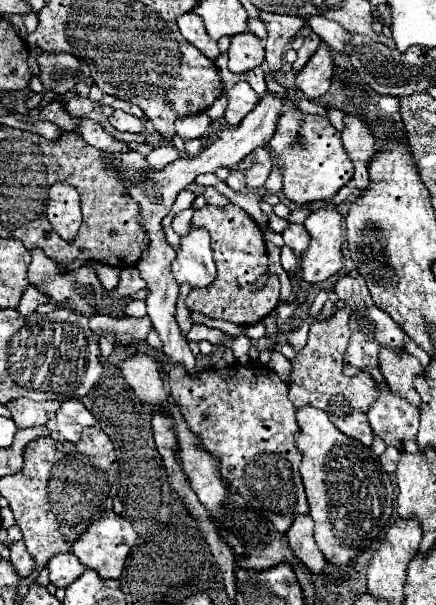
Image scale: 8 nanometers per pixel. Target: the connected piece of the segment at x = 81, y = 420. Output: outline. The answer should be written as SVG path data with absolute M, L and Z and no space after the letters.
M65 400L57 410L57 416L47 422L51 430L51 438L59 442L77 442L81 440L81 432L87 426L95 426L97 420L79 400Z

